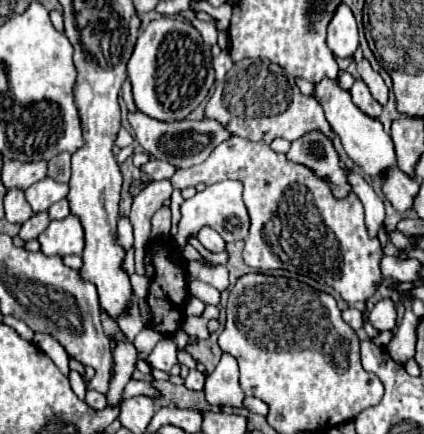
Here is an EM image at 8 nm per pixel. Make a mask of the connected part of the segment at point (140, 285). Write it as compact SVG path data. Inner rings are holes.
M133 274L131 276L131 290L133 290L133 296L135 298L145 298L147 296L147 290L149 290L149 278L139 276L139 274Z

